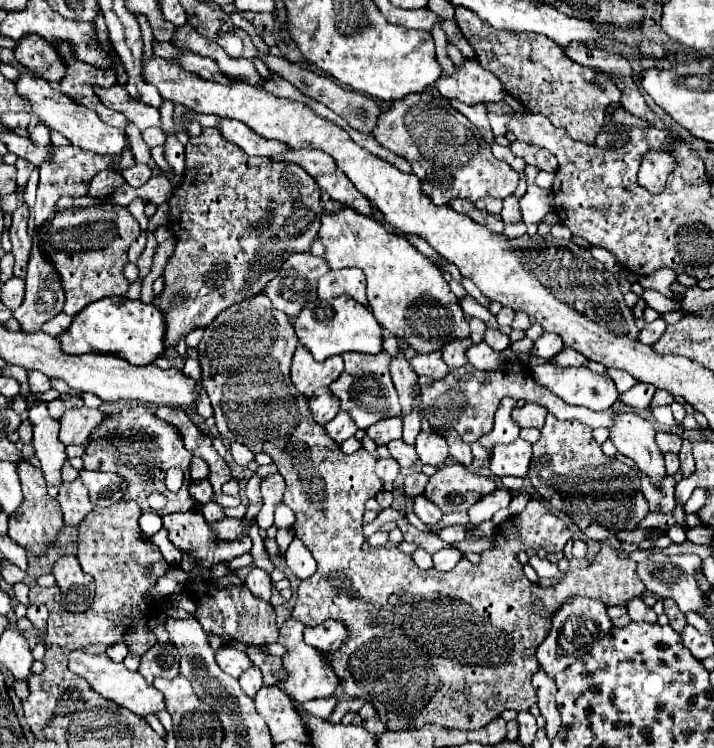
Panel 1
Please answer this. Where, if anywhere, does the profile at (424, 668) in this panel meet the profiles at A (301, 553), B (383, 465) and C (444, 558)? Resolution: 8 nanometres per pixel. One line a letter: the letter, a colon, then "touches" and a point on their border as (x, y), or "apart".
A: touches (311, 553)
B: touches (375, 473)
C: touches (450, 569)

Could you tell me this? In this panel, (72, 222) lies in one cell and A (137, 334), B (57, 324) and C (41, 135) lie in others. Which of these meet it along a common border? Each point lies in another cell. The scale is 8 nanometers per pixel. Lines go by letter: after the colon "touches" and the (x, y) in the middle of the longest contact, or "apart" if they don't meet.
A: touches (98, 299)
B: touches (66, 314)
C: apart

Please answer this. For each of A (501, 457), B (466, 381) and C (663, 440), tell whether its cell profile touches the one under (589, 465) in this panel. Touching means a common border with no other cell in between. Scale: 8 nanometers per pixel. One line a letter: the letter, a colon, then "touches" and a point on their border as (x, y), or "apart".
A: touches (530, 461)
B: touches (570, 419)
C: apart

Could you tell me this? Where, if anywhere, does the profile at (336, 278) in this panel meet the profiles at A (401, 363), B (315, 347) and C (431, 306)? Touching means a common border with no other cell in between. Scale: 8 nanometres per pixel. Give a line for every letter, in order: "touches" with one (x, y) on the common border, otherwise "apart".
A: apart
B: touches (342, 295)
C: touches (364, 277)

